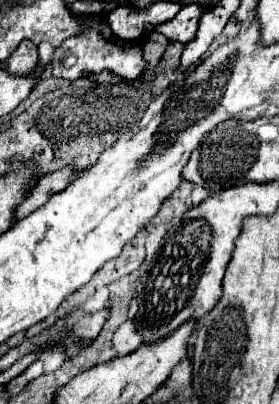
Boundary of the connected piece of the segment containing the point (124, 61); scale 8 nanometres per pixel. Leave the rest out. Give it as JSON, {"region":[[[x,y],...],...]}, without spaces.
{"region":[[[79,16],[77,20],[83,22],[85,30],[81,30],[81,34],[77,34],[77,36],[67,38],[61,46],[55,48],[55,54],[51,60],[51,74],[55,78],[77,80],[87,74],[99,74],[103,70],[117,74],[125,80],[137,80],[143,74],[143,70],[145,70],[143,46],[127,46],[127,42],[123,42],[111,34],[111,28],[107,22],[99,22],[99,16],[97,18]]]}

